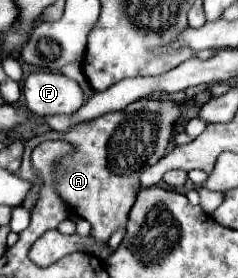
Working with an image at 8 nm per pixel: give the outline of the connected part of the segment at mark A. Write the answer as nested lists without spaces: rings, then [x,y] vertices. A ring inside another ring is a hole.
[[[139,100],[129,104],[125,110],[109,112],[91,122],[77,124],[75,128],[59,134],[45,132],[33,136],[25,142],[25,152],[19,168],[19,176],[25,178],[25,160],[29,160],[31,150],[43,140],[67,140],[73,152],[59,158],[53,170],[55,192],[61,196],[69,208],[91,224],[91,238],[97,242],[107,242],[113,230],[125,228],[127,214],[135,202],[139,186],[139,172],[153,166],[167,150],[179,116],[183,114],[183,102],[163,102],[163,100]]]

